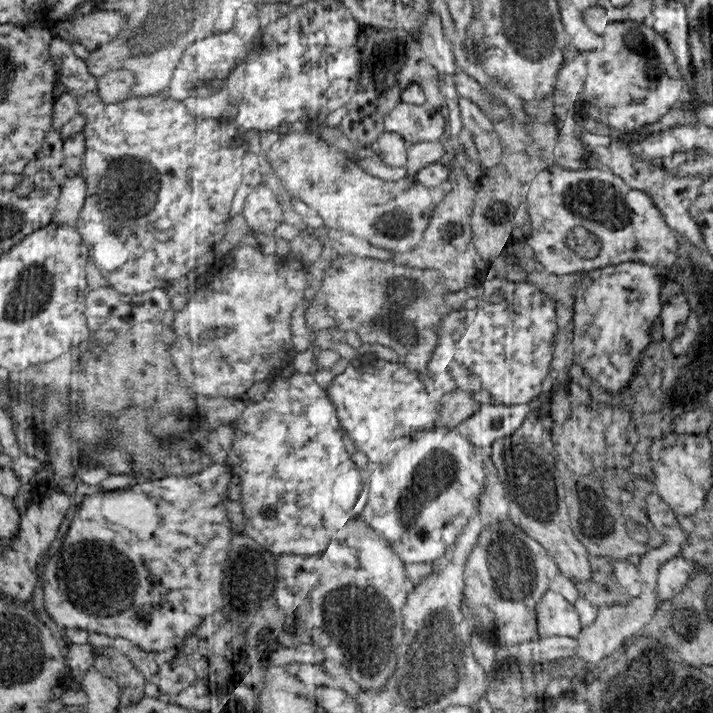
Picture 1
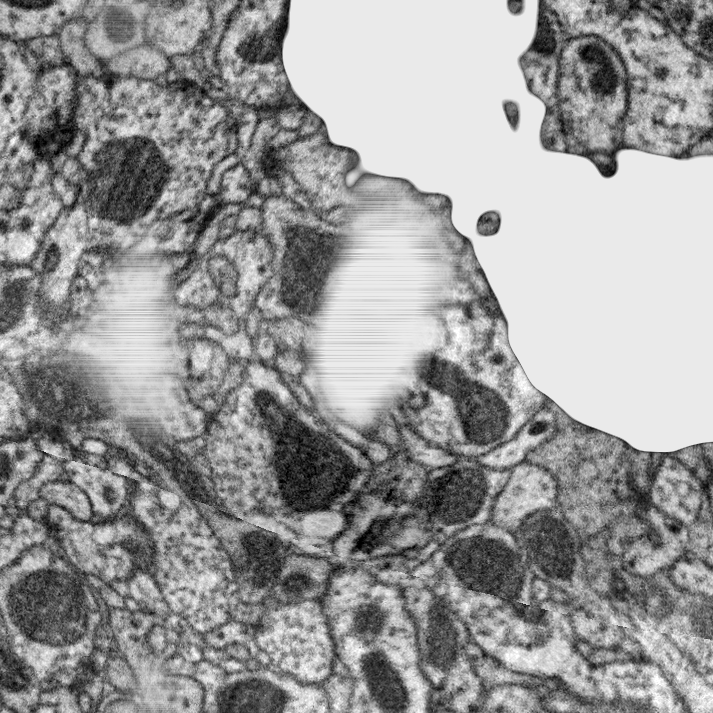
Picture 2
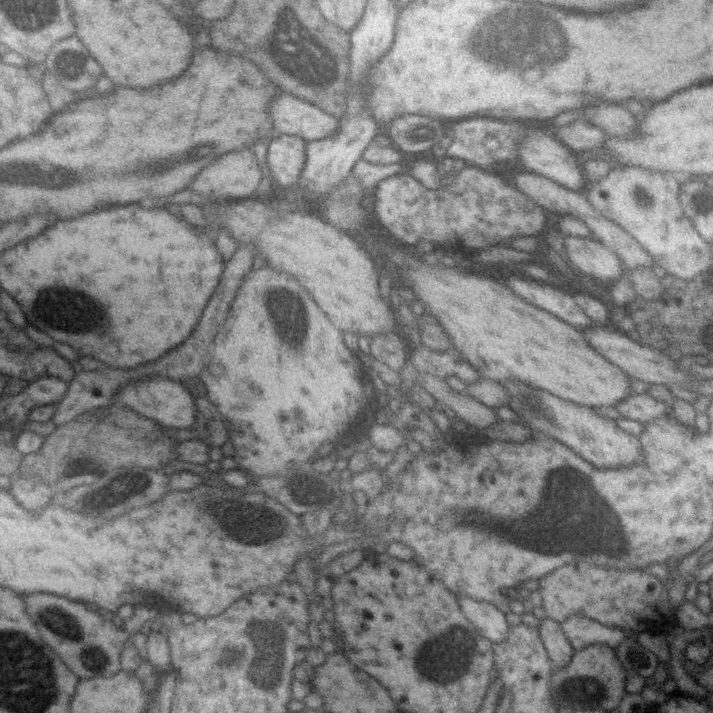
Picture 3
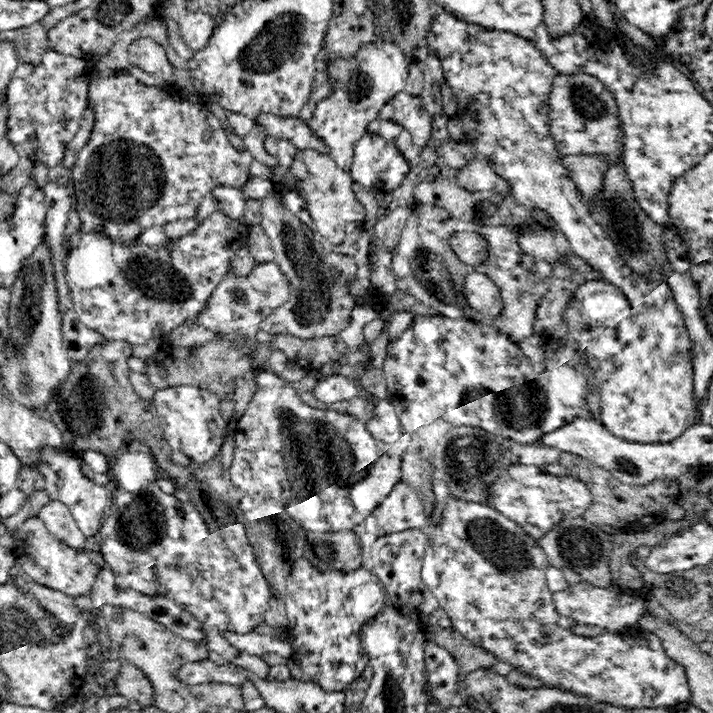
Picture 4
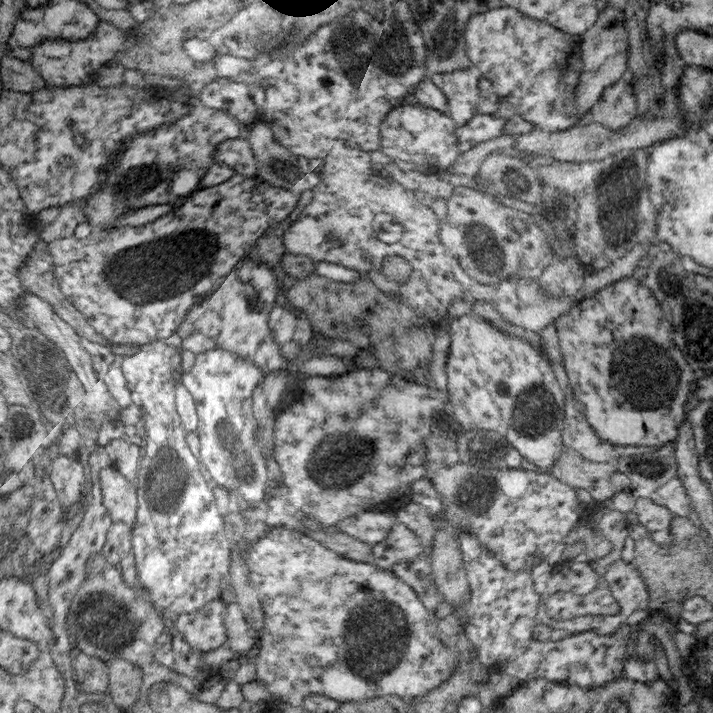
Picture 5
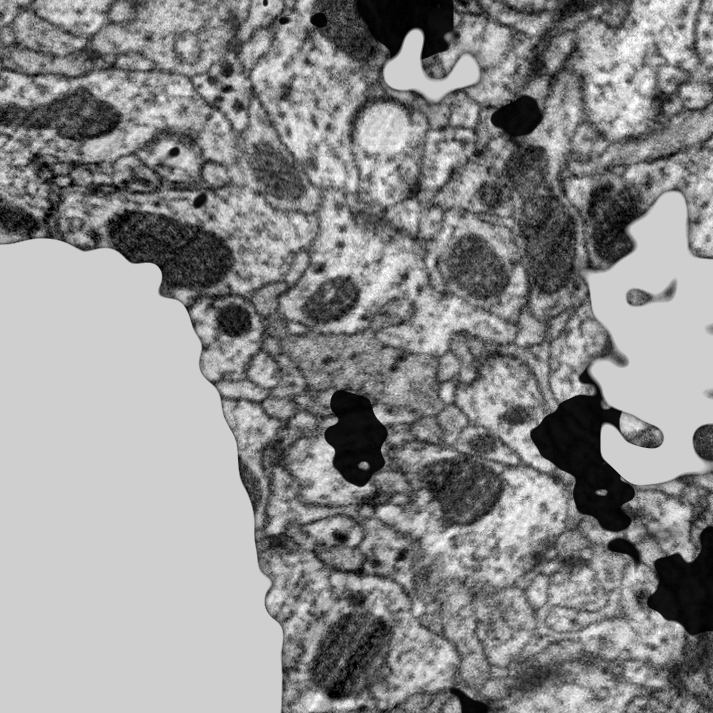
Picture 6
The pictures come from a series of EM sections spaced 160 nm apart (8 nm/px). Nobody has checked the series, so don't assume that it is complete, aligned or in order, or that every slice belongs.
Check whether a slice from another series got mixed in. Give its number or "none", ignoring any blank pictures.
3

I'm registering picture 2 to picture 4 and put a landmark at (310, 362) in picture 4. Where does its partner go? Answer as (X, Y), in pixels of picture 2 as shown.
(299, 355)

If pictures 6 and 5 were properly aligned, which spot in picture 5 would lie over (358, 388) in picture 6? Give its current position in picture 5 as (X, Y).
(366, 356)

